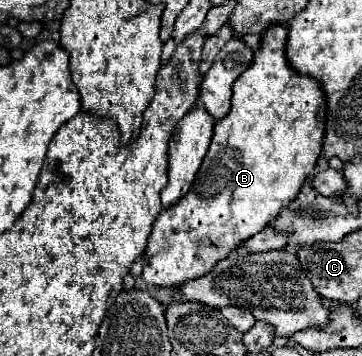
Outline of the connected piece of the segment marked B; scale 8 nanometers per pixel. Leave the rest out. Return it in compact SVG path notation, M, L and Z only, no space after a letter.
M272 24L270 28L264 30L262 40L260 40L260 48L254 52L254 60L252 64L246 68L244 74L238 76L238 80L232 86L232 110L228 112L228 116L224 116L222 120L216 122L214 126L214 136L210 142L210 150L198 170L198 176L194 180L194 186L190 188L190 192L174 206L166 208L160 212L160 216L154 222L154 230L152 236L148 240L148 248L146 248L146 256L144 256L144 272L142 278L146 284L154 284L154 286L164 286L164 288L172 288L178 284L184 284L190 278L198 278L204 276L206 272L212 270L212 266L218 260L224 260L238 244L242 244L244 240L248 240L250 236L254 236L256 232L264 230L268 226L268 222L274 220L274 216L278 214L278 210L282 206L286 206L290 200L296 198L296 194L300 192L302 182L310 176L310 172L316 166L316 160L322 152L322 144L324 144L324 120L326 120L326 96L324 96L324 88L320 88L320 84L316 84L316 80L312 80L312 76L304 76L300 72L296 72L288 60L286 60L286 44L288 44L288 26L286 24Z

